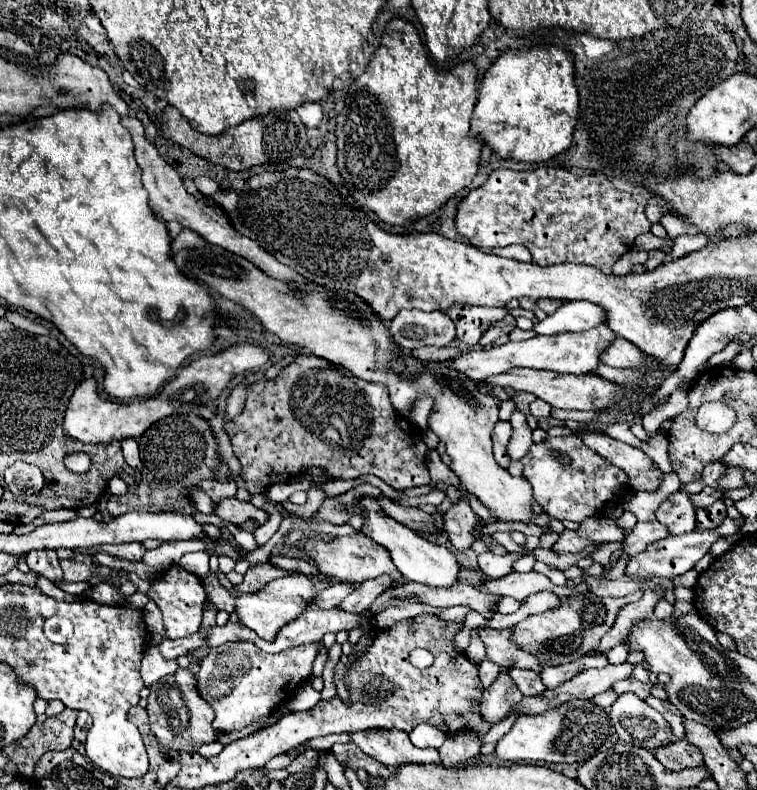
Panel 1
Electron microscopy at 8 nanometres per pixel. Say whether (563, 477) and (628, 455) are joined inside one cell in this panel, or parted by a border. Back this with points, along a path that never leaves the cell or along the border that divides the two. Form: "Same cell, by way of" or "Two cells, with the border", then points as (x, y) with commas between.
Two cells, with the border (575, 434), (584, 441), (586, 446), (598, 452), (602, 458), (621, 468), (628, 477), (627, 486)

